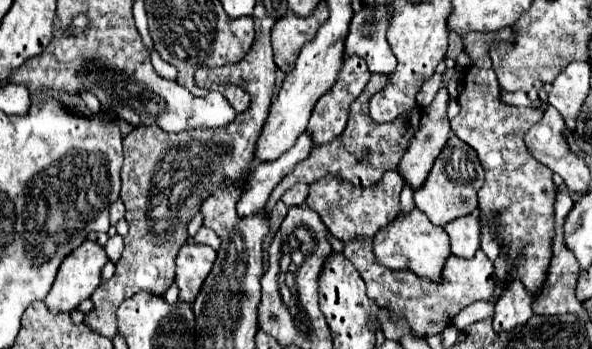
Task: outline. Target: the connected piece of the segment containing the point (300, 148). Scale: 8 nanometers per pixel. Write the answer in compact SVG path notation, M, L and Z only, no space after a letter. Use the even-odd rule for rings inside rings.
M309 131L301 133L295 141L295 145L285 151L279 159L275 161L255 161L251 167L251 175L247 177L247 187L237 203L239 207L239 217L245 215L253 215L255 211L259 211L261 207L265 207L267 199L271 197L271 191L275 189L275 185L289 175L289 171L303 159L307 159L307 155L311 153L311 149L315 147L313 135Z

